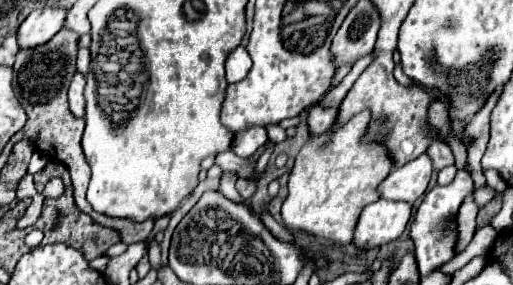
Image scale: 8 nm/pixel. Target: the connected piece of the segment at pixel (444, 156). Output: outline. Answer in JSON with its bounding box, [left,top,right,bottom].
[426,142,454,172]

